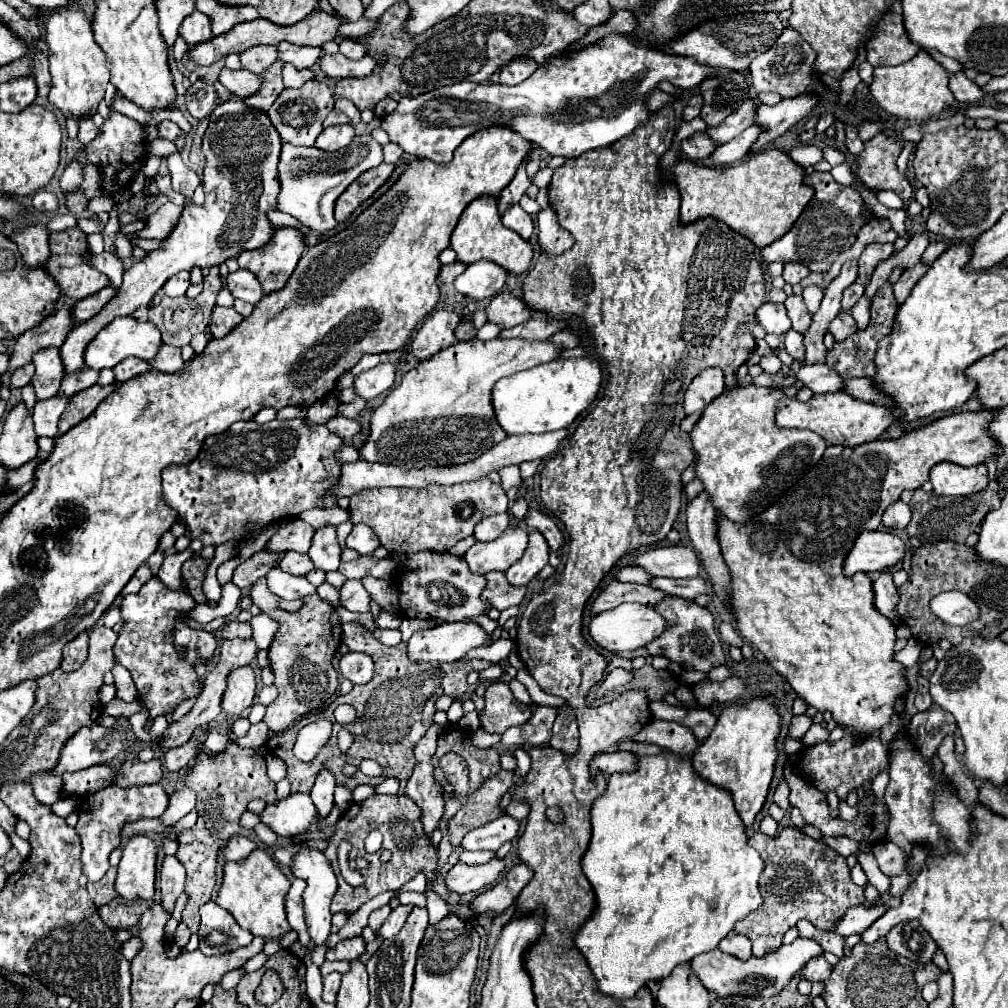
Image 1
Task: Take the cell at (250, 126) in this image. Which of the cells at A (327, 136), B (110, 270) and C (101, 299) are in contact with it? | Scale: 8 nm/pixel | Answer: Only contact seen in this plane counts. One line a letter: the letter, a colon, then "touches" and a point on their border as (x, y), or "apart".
A: apart
B: touches (122, 279)
C: touches (100, 311)

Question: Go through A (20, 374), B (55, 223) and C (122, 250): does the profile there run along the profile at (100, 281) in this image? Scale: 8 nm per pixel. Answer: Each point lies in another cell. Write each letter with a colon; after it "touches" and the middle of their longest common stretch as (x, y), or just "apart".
A: apart
B: touches (63, 230)
C: apart

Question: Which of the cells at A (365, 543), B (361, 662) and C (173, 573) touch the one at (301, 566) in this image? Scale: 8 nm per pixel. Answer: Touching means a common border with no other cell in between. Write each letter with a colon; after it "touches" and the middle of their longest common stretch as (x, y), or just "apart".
A: apart
B: apart
C: apart

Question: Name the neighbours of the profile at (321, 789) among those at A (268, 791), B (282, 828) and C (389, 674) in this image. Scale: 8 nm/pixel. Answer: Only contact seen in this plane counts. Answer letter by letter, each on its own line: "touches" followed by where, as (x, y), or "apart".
A: apart
B: touches (314, 806)
C: touches (318, 775)

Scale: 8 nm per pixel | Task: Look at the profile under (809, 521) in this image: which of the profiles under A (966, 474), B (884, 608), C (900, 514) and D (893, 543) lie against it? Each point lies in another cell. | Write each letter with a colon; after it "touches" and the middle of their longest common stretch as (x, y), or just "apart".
A: touches (952, 462)
B: touches (876, 607)
C: touches (886, 509)
D: touches (850, 551)

